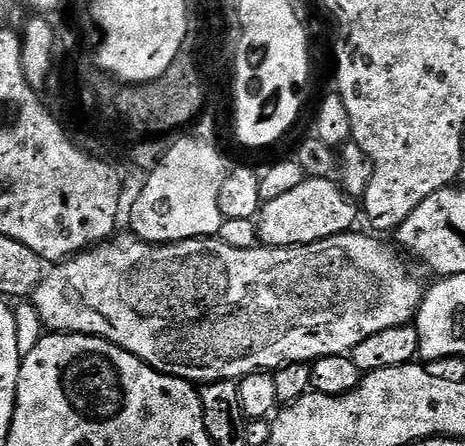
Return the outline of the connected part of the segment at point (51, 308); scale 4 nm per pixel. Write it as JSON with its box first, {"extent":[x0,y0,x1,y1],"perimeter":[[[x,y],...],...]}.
{"extent":[31,231,426,383],"perimeter":[[[359,231],[340,233],[336,237],[322,239],[309,245],[298,245],[292,248],[257,247],[239,249],[230,247],[219,239],[197,239],[182,241],[170,245],[154,245],[140,240],[135,235],[117,236],[93,248],[59,262],[56,269],[47,274],[40,286],[32,294],[31,304],[36,306],[41,326],[53,333],[85,333],[91,337],[101,337],[142,359],[152,369],[171,377],[181,377],[184,381],[207,383],[210,381],[239,382],[241,377],[261,371],[275,371],[288,364],[311,363],[323,357],[342,357],[351,354],[362,339],[370,339],[370,335],[378,335],[378,331],[386,331],[390,327],[402,327],[415,318],[420,309],[420,301],[426,289],[414,274],[408,270],[409,262],[395,248],[391,249],[384,241],[376,237],[367,237]]]}

